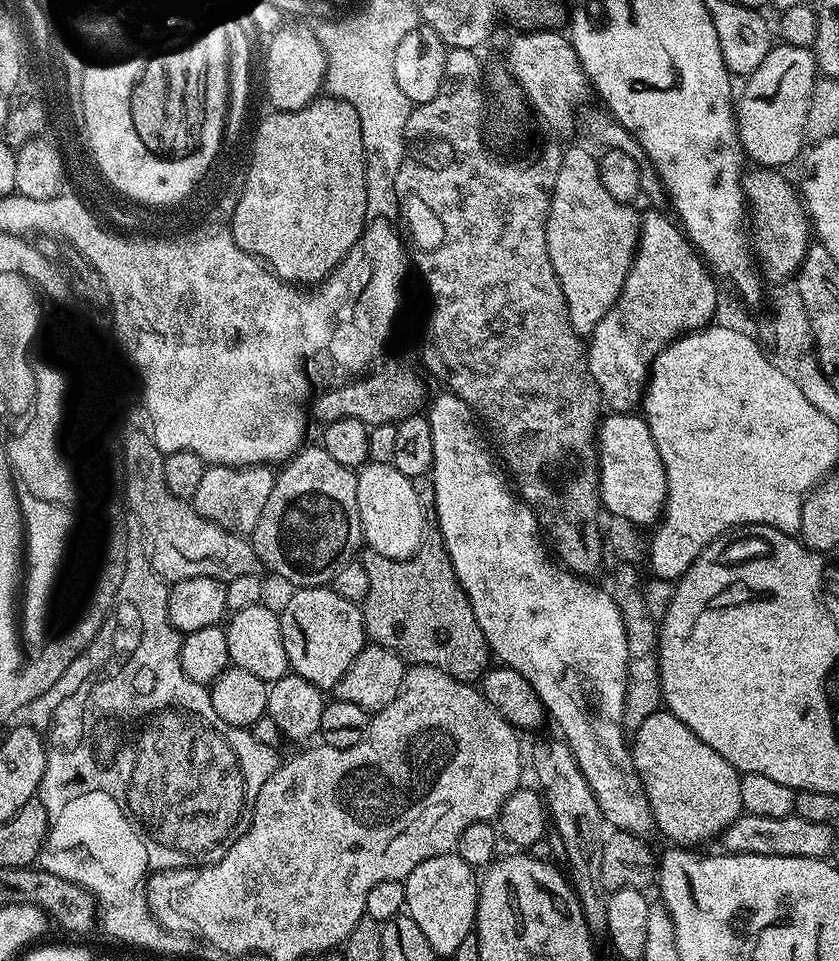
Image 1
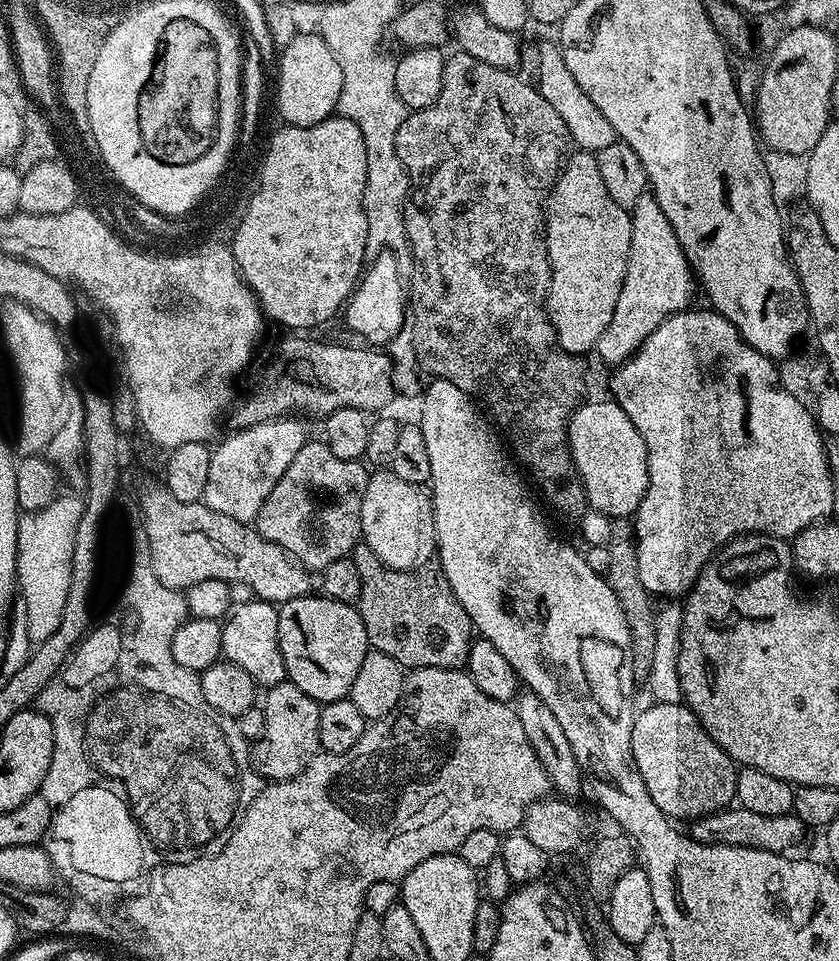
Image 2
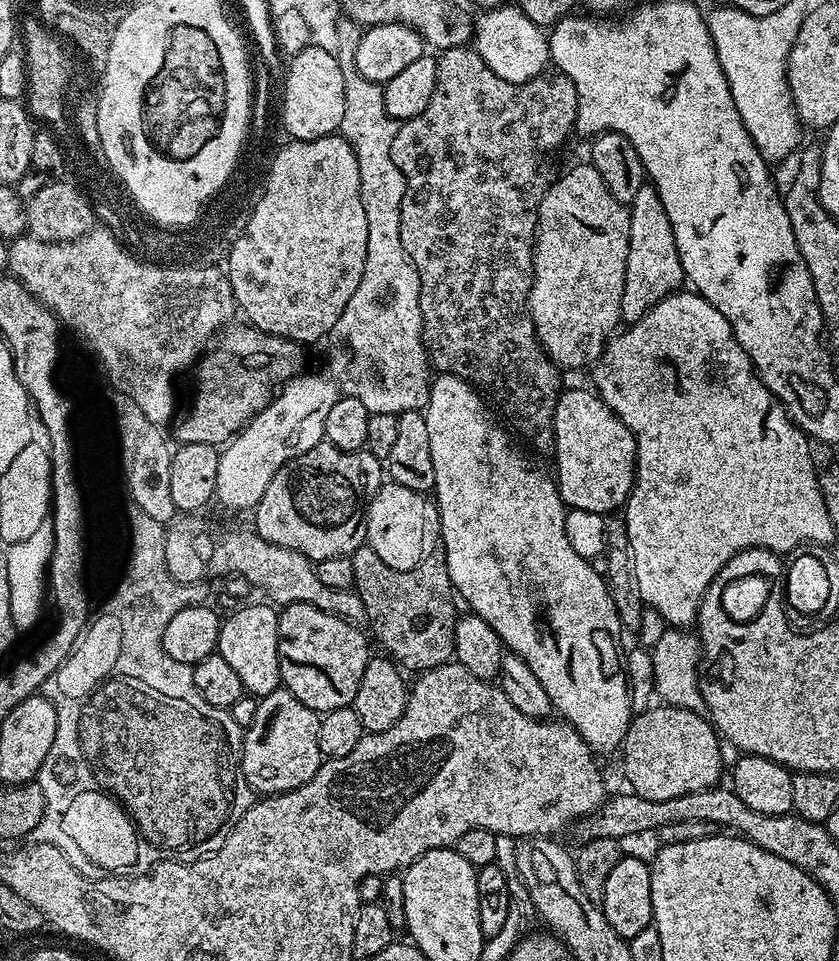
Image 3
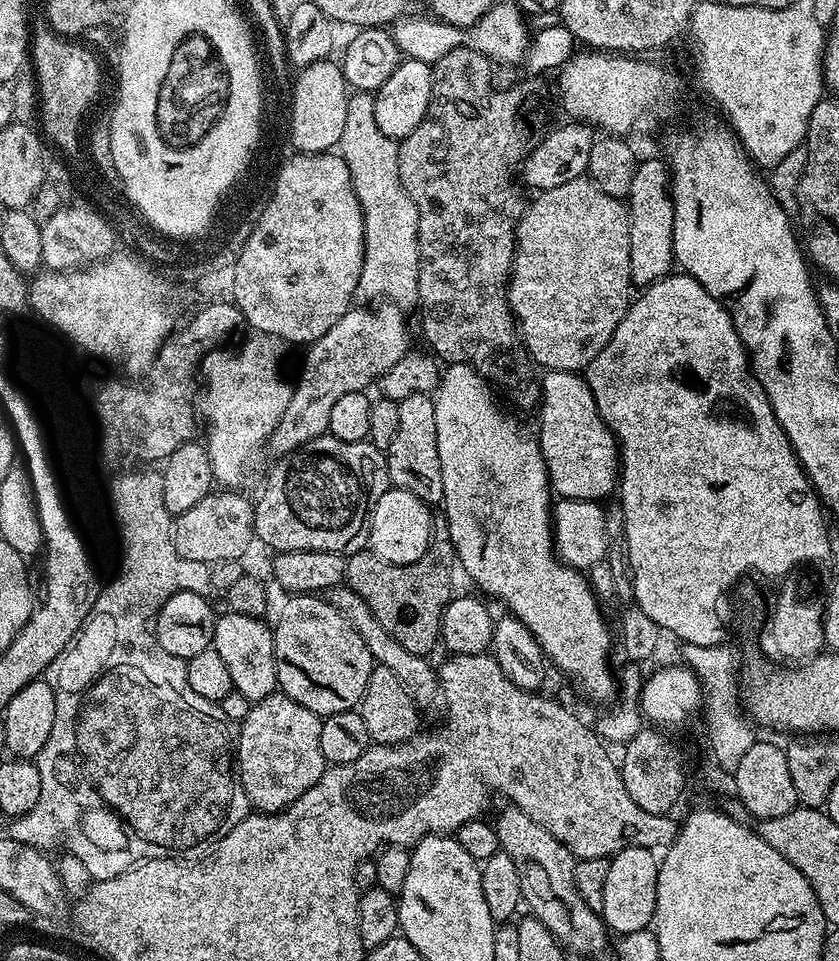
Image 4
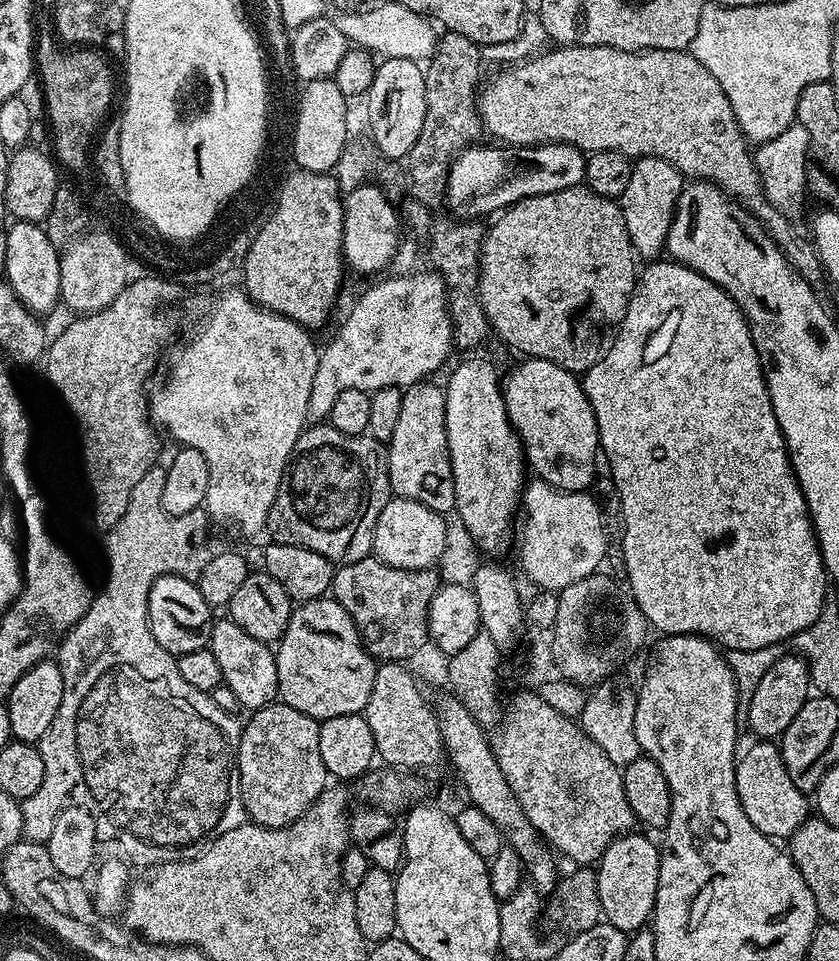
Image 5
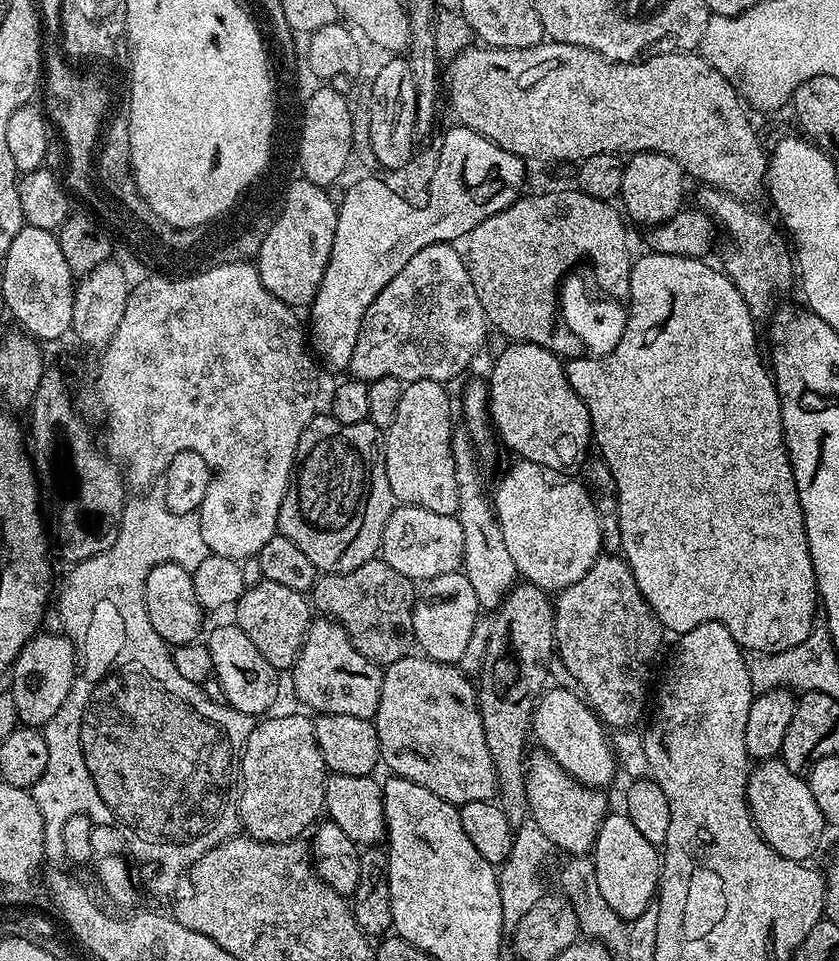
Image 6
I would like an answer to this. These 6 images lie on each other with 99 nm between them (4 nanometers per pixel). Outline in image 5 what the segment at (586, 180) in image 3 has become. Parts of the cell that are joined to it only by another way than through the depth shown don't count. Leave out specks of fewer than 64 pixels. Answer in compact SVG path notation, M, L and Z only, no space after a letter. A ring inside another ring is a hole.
M579 186L560 190L558 193L538 194L537 196L520 200L517 204L511 204L510 207L503 209L492 221L494 221L492 225L487 225L484 240L480 243L480 286L478 289L480 302L484 306L484 313L488 318L491 331L495 335L497 332L514 351L521 352L519 354L521 357L534 360L549 360L573 374L587 372L590 366L594 366L594 362L598 358L598 351L596 352L596 328L592 325L592 316L596 320L604 319L606 323L612 324L611 326L619 325L626 314L628 303L632 297L633 290L636 289L636 281L638 279L638 267L636 268L638 257L635 250L632 249L630 234L626 230L626 222L620 213L619 203L607 196L599 196L598 193L589 190L587 186ZM556 230L568 230L568 314L566 312L558 312L558 310L550 310L550 306L536 306L536 270L530 270L532 268L532 260L534 260L532 256L540 254L542 242L550 242Z

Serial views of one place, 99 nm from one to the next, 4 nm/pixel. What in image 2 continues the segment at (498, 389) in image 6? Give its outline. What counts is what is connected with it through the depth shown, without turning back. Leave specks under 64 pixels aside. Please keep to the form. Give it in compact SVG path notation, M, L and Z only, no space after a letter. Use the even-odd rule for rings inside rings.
M590 400L581 403L568 419L568 450L576 463L576 475L580 477L580 484L584 487L584 499L587 507L593 512L601 512L609 518L631 517L638 510L648 489L646 442L642 442L638 426L634 426L634 422L626 418L626 410L622 410L622 406L618 406L615 400Z

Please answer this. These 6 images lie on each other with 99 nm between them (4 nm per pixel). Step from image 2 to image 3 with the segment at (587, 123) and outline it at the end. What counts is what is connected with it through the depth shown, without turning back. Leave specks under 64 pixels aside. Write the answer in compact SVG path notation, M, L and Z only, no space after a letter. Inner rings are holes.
M503 4L487 9L480 15L474 24L472 44L494 74L508 82L521 84L547 71L546 66L549 67L551 63L547 33L521 7Z

